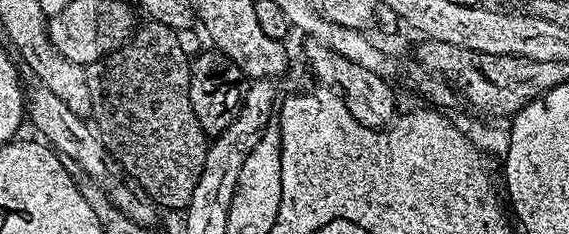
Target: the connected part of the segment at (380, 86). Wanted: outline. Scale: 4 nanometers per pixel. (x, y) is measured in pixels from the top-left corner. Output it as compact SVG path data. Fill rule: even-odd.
M309 37L304 41L306 42L305 59L309 62L314 77L318 79L317 83L322 88L329 88L337 98L343 100L347 109L351 111L351 117L355 117L355 121L378 129L384 129L394 122L398 114L397 99L389 88L390 80L363 69L363 65L349 61L347 57L343 57L343 53L335 53L335 49L325 47L318 39Z

